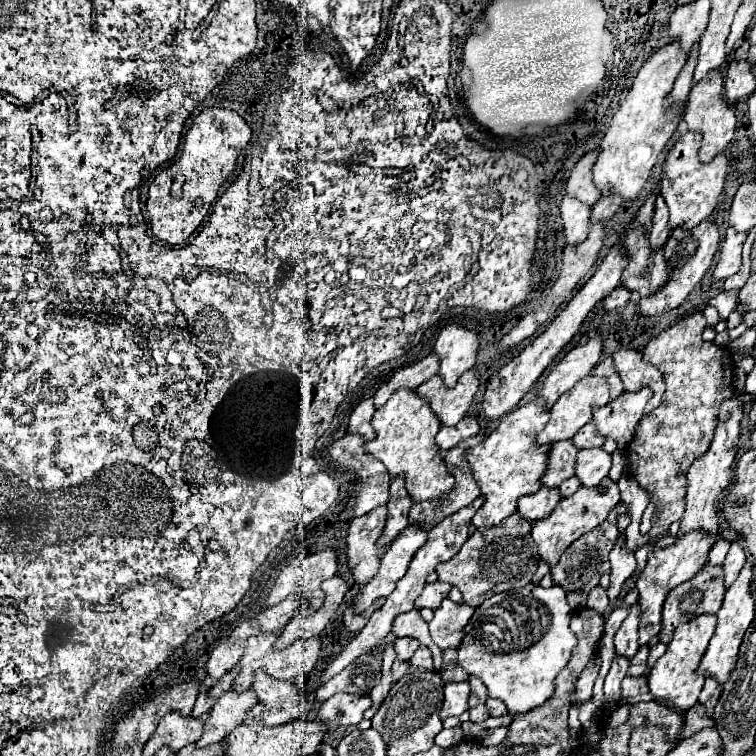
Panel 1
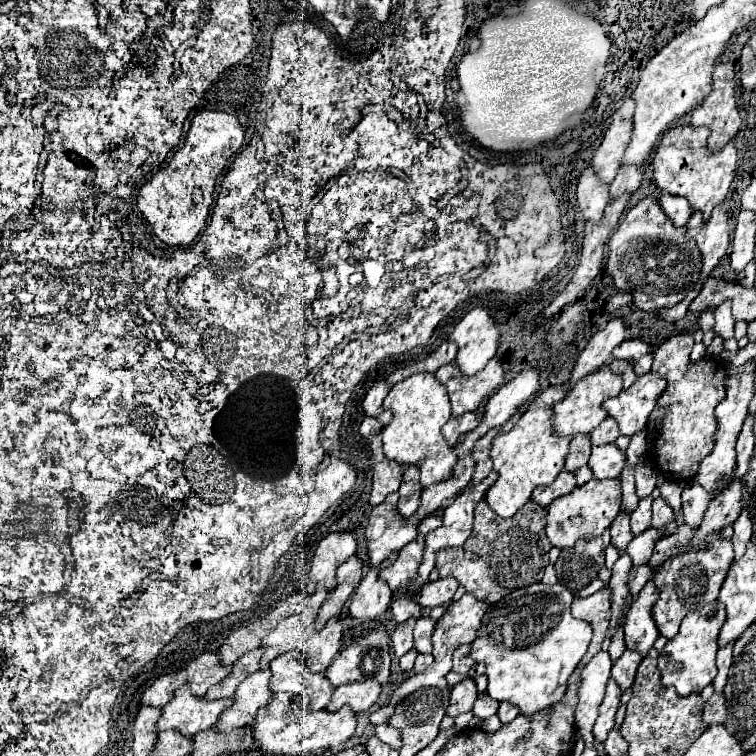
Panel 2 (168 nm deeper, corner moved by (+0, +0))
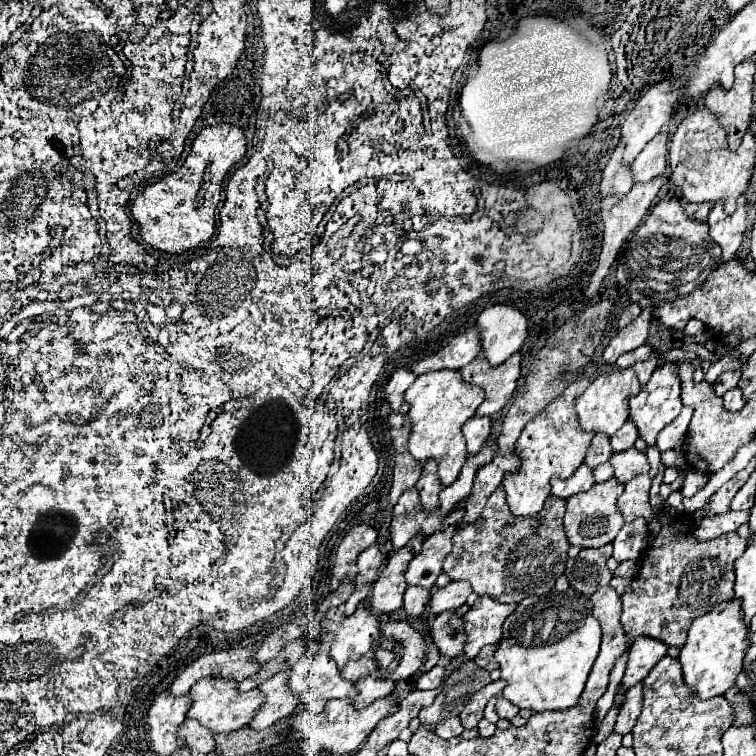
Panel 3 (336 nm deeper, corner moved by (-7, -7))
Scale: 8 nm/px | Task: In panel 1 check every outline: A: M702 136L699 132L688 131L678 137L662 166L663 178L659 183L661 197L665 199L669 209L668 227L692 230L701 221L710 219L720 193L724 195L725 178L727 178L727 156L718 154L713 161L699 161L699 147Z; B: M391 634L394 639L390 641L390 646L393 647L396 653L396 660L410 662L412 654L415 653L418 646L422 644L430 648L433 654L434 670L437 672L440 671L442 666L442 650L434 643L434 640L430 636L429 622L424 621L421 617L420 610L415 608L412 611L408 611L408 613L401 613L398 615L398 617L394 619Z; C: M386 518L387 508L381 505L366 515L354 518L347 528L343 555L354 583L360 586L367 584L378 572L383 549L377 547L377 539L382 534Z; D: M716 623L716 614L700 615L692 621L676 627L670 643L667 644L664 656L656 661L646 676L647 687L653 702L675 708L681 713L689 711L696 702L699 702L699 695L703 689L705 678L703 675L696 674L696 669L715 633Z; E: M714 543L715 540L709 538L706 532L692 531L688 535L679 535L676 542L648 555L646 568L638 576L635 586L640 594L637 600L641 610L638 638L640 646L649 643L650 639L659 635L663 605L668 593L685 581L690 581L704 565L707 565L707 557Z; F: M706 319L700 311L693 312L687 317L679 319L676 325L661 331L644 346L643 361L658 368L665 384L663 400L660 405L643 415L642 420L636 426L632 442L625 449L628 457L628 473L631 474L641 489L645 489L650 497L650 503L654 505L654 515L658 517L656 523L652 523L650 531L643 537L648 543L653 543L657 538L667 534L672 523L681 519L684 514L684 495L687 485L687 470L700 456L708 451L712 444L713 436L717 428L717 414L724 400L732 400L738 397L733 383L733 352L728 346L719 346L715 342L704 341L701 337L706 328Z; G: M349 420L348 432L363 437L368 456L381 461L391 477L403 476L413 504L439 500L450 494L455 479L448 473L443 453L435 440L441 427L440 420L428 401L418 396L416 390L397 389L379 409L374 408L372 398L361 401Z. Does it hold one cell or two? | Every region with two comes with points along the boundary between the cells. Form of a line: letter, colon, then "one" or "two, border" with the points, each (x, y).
A: one
B: two, border (394, 638), (409, 636), (416, 638), (421, 643)
C: one
D: one
E: one
F: one
G: two, border (376, 409), (370, 421), (370, 426), (375, 434), (373, 438), (365, 442)

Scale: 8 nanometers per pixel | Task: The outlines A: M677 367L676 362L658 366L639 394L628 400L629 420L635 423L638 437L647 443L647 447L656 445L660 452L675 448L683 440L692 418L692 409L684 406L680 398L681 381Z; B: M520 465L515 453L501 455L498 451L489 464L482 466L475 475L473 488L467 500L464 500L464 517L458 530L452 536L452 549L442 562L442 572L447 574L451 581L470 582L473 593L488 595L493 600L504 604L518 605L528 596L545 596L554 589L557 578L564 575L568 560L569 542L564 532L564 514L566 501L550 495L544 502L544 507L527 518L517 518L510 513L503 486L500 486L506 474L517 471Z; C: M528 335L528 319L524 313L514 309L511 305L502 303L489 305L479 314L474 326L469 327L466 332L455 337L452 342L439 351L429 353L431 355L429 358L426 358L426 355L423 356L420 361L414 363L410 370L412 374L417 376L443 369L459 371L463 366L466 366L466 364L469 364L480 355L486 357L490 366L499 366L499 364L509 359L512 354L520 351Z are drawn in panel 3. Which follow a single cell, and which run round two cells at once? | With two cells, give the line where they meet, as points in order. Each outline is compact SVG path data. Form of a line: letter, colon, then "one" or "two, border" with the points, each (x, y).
A: two, border (683, 405), (678, 414), (656, 436), (656, 444)
B: two, border (499, 484), (488, 496), (474, 522), (458, 529)
C: two, border (472, 326), (477, 331), (481, 354)

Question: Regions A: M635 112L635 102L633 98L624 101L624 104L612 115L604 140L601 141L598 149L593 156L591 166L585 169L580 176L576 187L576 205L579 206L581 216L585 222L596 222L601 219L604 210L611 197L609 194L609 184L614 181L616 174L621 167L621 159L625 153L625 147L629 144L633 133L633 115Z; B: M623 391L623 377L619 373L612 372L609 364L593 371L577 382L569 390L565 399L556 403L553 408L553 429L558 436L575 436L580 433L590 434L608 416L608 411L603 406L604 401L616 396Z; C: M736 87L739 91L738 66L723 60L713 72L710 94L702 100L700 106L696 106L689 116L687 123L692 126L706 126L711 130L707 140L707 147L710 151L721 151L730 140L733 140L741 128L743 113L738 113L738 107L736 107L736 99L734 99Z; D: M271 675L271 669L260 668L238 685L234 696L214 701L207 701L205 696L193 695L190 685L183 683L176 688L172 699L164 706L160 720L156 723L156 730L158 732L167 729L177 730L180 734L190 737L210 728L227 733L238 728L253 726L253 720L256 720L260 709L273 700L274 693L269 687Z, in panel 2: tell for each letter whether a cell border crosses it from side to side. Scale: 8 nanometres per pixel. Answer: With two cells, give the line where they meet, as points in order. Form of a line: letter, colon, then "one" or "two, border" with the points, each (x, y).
A: two, border (592, 165), (596, 175), (608, 184)
B: one
C: one
D: two, border (233, 696), (233, 703), (217, 718), (215, 727)

